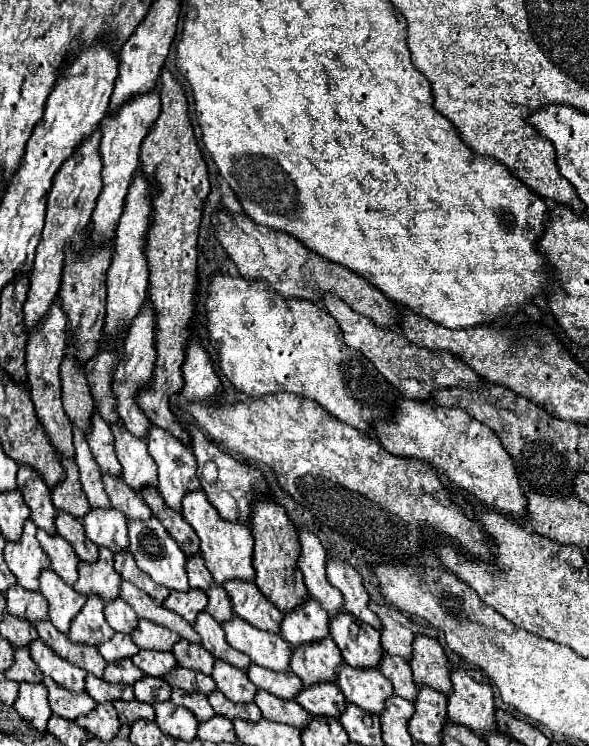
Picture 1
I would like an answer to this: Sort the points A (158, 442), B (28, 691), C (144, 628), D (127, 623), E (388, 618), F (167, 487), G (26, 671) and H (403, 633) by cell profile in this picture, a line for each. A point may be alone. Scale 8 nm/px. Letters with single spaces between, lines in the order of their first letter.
A F
B
C
D
E H
G

